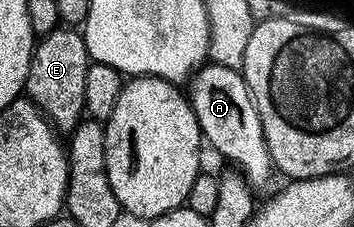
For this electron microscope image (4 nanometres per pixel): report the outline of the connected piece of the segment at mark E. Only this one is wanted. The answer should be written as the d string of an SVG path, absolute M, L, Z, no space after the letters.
M75 28L51 30L36 41L35 49L31 51L25 94L47 115L56 131L70 132L84 117L85 72L88 65L87 45L82 33Z

